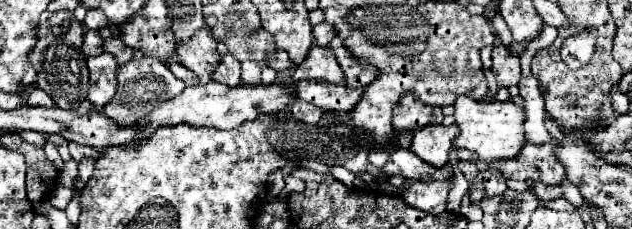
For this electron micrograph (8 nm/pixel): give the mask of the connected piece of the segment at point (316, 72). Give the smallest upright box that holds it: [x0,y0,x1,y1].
[293,45,345,85]

